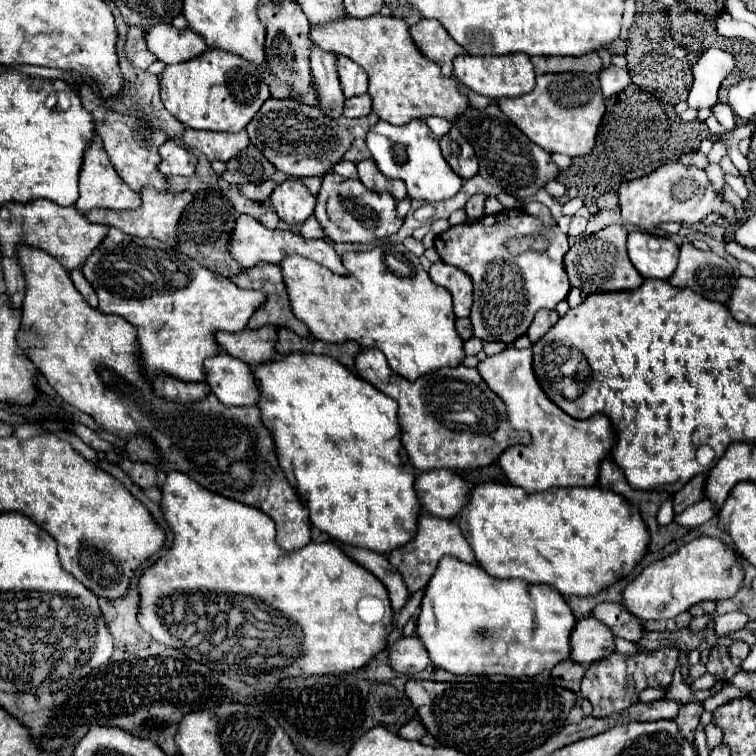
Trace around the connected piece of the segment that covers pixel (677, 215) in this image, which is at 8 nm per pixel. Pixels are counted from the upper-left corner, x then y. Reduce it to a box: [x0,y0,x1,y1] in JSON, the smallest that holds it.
[618,161,736,231]

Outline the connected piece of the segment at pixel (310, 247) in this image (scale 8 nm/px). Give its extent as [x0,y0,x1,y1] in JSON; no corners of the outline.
[230,215,348,275]

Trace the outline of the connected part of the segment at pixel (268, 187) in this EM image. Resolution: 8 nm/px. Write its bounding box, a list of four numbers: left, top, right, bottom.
[240,181,276,201]

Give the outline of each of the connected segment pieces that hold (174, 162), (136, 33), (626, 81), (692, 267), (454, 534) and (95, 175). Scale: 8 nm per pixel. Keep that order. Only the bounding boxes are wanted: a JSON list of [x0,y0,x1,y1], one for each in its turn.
[[158,139,196,175],[126,27,156,69],[600,65,630,97],[670,243,736,303],[388,513,474,593],[76,137,142,213]]

